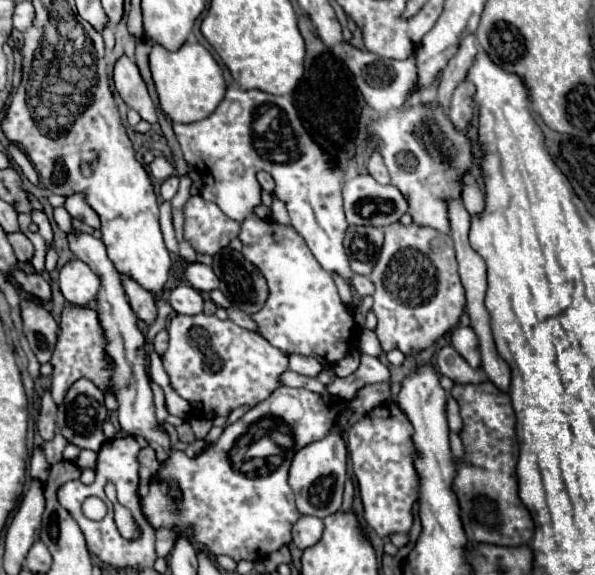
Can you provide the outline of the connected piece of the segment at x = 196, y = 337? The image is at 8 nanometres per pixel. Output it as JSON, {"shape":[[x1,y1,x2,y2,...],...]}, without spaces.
{"shape":[[175,315,167,325,169,331,169,347,163,353,163,367,171,379,171,387,179,397,183,397,191,405,191,417,197,419,213,419,227,417,233,409,249,405,255,407,263,399,267,399,277,387,281,387,281,375,289,367,289,359,285,353,269,345,259,333,243,329,233,321,217,319,215,315]]}

